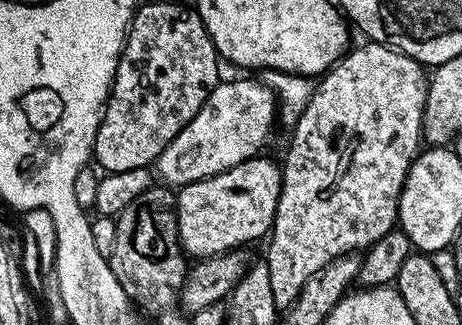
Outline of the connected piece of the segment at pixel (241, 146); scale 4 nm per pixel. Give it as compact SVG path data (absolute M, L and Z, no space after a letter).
M242 76L235 82L219 81L218 85L208 96L208 100L192 116L192 120L180 131L176 137L170 141L168 148L164 148L162 155L158 157L156 169L163 183L174 188L181 188L190 182L204 180L208 176L216 176L236 164L240 164L249 158L259 157L266 146L266 141L270 138L270 133L274 130L274 114L276 118L276 95L265 81L253 82L253 77Z

